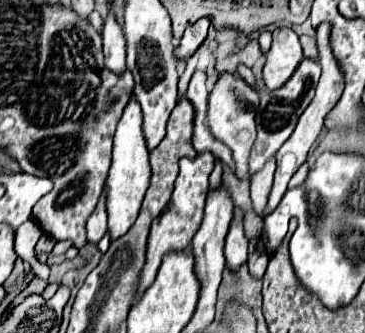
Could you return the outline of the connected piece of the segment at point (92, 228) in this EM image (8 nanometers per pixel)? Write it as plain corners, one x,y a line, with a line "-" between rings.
103,193
95,211
87,219
87,243
97,245
105,235
105,231
107,231
107,215
105,215
105,193

